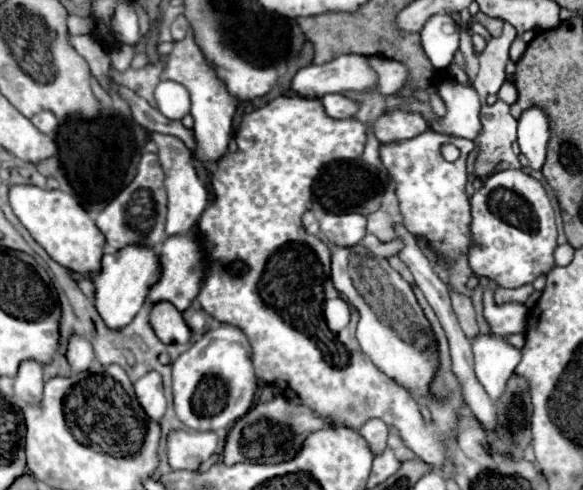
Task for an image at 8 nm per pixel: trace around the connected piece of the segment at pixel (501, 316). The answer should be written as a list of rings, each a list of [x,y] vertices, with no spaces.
[[[489,281],[483,290],[483,316],[491,328],[491,334],[497,336],[507,336],[507,334],[517,334],[525,330],[525,314],[527,308],[523,304],[503,304],[497,306],[494,301],[494,294],[497,285]]]

